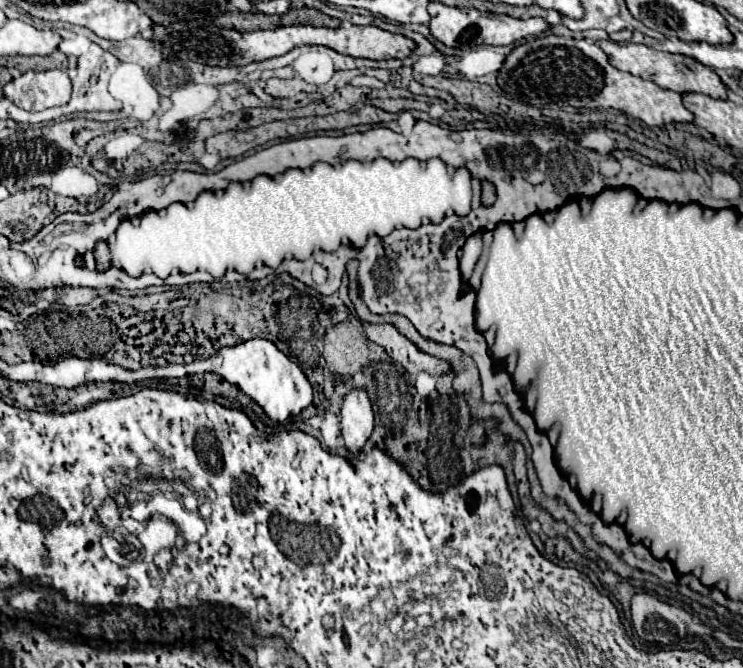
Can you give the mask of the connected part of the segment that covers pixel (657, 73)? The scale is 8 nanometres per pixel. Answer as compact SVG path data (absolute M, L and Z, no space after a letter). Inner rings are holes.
M610 39L596 41L596 45L608 55L610 65L614 65L620 71L628 71L632 75L638 75L642 79L650 79L656 85L660 85L662 89L670 89L670 91L676 91L676 93L694 91L694 93L704 93L704 95L710 95L710 97L726 99L726 87L720 81L720 77L710 67L698 63L692 57L674 55L674 53L666 53L666 51L656 51L652 47L636 45L636 43L616 43L616 41L610 41Z

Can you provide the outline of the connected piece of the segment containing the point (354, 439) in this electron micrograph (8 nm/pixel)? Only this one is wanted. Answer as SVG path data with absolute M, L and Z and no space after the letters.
M352 389L346 393L340 413L340 429L348 451L356 453L364 447L374 427L374 411L370 397L364 389Z

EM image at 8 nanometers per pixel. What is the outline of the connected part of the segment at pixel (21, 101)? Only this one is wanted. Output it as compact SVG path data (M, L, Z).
M60 69L26 71L4 87L4 97L26 111L44 111L70 99L70 77Z

